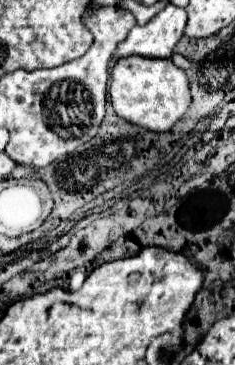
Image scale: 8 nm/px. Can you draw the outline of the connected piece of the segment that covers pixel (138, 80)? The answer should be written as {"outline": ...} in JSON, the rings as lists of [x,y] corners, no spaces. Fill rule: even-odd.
{"outline":[[[143,56],[119,58],[111,70],[109,96],[119,118],[153,132],[171,130],[191,104],[189,80],[183,68],[177,68],[169,58],[155,60]]]}

